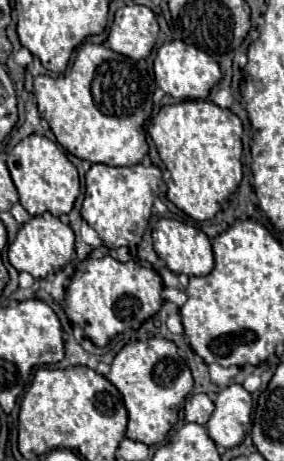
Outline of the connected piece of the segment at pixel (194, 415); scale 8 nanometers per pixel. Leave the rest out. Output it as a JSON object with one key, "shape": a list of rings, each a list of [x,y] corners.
{"shape":[[[203,393],[191,395],[185,403],[185,421],[195,421],[205,425],[211,413],[213,413],[213,401]]]}

